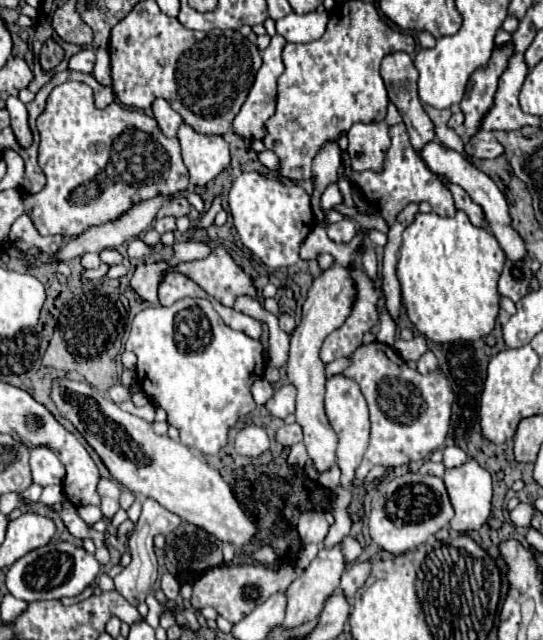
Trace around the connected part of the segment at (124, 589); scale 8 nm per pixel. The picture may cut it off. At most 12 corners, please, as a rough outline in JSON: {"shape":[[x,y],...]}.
{"shape":[[145,499],[129,533],[131,563],[113,579],[139,605],[157,579],[155,535],[169,535],[181,519]]}

